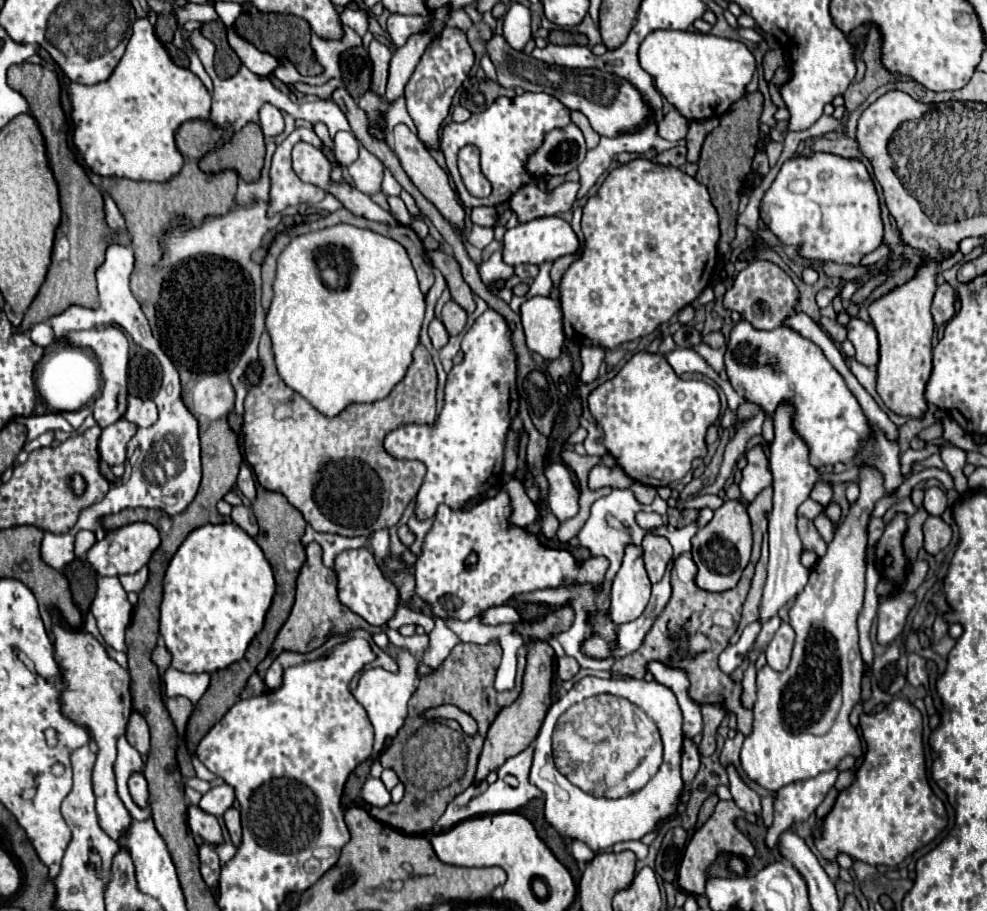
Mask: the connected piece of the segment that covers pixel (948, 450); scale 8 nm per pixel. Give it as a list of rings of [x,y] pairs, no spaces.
[[[944,447],[940,451],[942,461],[946,463],[946,471],[954,477],[956,491],[964,493],[968,490],[967,477],[963,474],[963,467],[966,464],[966,451],[960,447]]]

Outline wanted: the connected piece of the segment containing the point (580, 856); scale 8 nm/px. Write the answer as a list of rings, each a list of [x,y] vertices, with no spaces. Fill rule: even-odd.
[[[572,839],[572,855],[582,865],[582,863],[586,863],[594,857],[594,851],[586,843],[580,843],[578,839]]]

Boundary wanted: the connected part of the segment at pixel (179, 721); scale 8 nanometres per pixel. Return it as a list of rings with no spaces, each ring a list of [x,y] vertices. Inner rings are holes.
[[[174,697],[174,699],[166,699],[166,707],[168,707],[168,713],[170,713],[178,733],[184,735],[186,723],[188,723],[192,711],[194,711],[194,705],[184,697]]]

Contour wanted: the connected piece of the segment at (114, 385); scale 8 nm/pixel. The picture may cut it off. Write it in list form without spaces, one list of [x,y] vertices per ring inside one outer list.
[[[102,327],[102,329],[90,329],[90,331],[78,331],[70,333],[70,343],[78,347],[88,347],[96,353],[100,367],[102,367],[102,393],[93,402],[93,417],[100,427],[108,427],[116,423],[127,408],[128,397],[128,340],[118,327]]]

